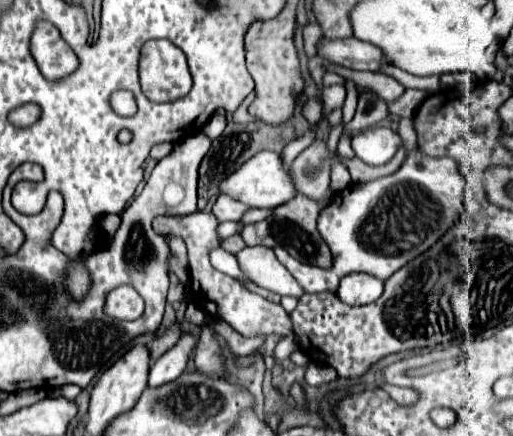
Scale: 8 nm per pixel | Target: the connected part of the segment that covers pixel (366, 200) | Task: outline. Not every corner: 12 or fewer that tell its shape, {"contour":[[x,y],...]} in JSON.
{"contour":[[408,153],[350,185],[316,229],[332,267],[274,253],[304,293],[384,281],[466,211],[448,157]]}

